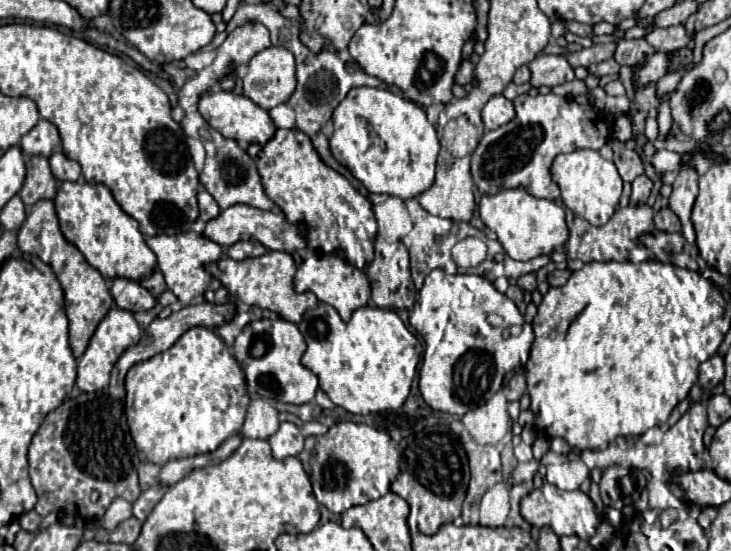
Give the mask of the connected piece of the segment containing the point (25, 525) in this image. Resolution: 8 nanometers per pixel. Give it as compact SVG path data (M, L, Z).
M31 510L31 512L27 512L27 514L23 514L21 518L19 518L19 524L21 524L21 528L23 530L27 530L27 532L37 532L39 530L39 524L41 524L41 516L35 512L35 510Z

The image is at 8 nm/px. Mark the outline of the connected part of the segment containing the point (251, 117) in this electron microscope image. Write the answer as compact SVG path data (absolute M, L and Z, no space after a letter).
M219 90L219 92L203 94L199 100L199 112L225 138L245 142L245 144L267 144L267 140L271 140L271 136L275 136L275 130L277 130L267 110L253 104L247 96L241 96L235 92Z

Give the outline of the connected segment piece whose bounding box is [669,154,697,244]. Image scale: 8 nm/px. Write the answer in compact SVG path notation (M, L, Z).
M691 154L683 156L683 166L677 172L677 180L673 184L673 192L669 198L669 208L679 216L683 224L683 237L691 244L695 244L696 234L691 221L691 210L697 198L697 174L689 168Z

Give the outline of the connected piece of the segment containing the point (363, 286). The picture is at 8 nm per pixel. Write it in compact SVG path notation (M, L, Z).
M339 252L321 256L321 258L317 258L317 256L307 258L299 266L299 270L295 274L293 288L299 294L313 292L319 302L325 302L325 304L333 306L339 312L339 316L343 318L343 322L347 322L351 318L353 310L365 306L369 302L369 296L371 296L371 288L369 288L369 280L367 280L365 272L355 268L355 266L351 266L351 264L347 264L343 254L339 254Z

